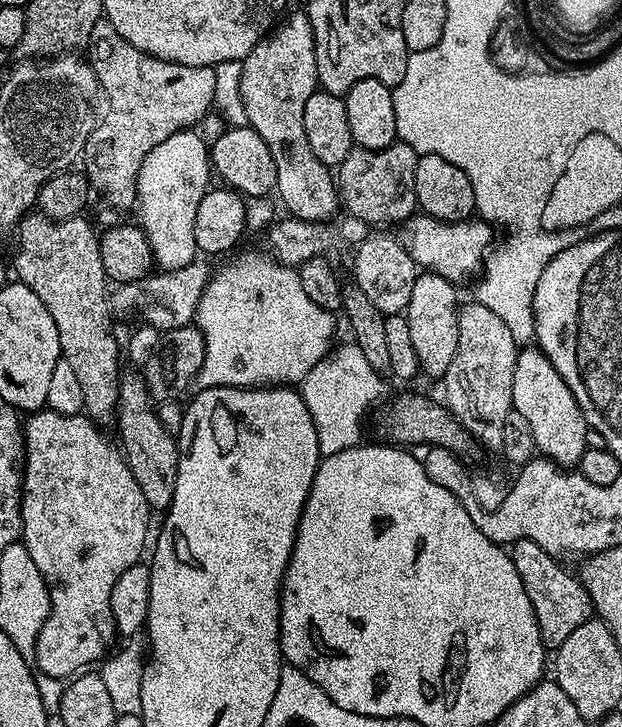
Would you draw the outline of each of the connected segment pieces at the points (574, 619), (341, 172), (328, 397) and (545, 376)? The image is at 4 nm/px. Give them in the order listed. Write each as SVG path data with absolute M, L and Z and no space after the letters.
M519 540L511 545L510 555L518 578L522 578L522 586L526 586L526 598L530 598L530 606L534 606L534 618L538 618L545 649L555 650L582 626L582 622L593 619L592 600L579 579L573 573L571 576L557 557L546 554L538 542Z
M403 142L394 143L382 150L366 150L354 146L335 173L343 211L349 216L360 218L369 226L401 225L418 208L414 194L417 159L417 152Z
M337 343L298 385L300 397L306 402L306 410L310 410L310 418L314 418L314 430L318 430L321 457L338 454L361 443L364 415L368 408L370 412L385 399L381 373L366 362L366 354L358 350L356 343L347 343Z
M524 346L516 353L512 407L518 414L522 414L522 418L526 418L526 422L530 422L536 451L541 457L549 456L556 466L579 465L584 449L588 447L586 434L589 426L584 421L584 415L570 386L566 386L558 370L554 370L539 347Z

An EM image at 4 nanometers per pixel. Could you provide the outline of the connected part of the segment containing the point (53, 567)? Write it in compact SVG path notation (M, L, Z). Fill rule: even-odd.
M51 410L31 413L22 428L24 437L22 499L20 501L20 513L24 523L22 542L26 546L26 550L30 550L30 558L34 558L34 566L38 566L40 577L44 579L44 584L48 588L48 599L50 601L48 620L41 626L38 634L34 664L37 669L40 667L44 671L44 676L48 678L51 678L56 672L61 672L65 678L71 678L81 670L92 666L95 660L101 659L100 661L103 661L109 655L110 649L113 647L113 645L111 646L112 639L117 639L118 636L116 623L110 614L110 590L114 590L114 582L118 582L118 578L122 578L122 573L130 570L130 566L141 563L143 556L140 555L143 554L144 543L148 540L150 509L146 502L146 494L142 494L142 489L138 487L138 482L130 470L128 461L124 458L123 451L113 441L112 445L99 431L103 432L93 421L88 419L87 415L67 416Z

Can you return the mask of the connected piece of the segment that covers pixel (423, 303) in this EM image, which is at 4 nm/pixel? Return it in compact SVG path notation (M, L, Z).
M424 272L417 275L414 294L410 294L406 309L410 339L414 350L418 350L420 370L425 377L443 377L450 362L454 362L454 354L458 350L458 318L462 307L461 301L456 301L456 288L453 281L442 278L438 273Z

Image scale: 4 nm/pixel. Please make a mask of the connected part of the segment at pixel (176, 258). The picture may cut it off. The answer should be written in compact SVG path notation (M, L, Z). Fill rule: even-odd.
M185 130L170 134L166 142L158 142L154 150L146 156L138 170L136 179L136 204L140 208L139 227L144 229L150 242L152 259L165 272L174 272L184 266L190 266L197 259L198 249L194 238L194 218L198 218L198 206L202 198L210 191L208 179L213 179L214 169L210 163L210 144L199 131Z

